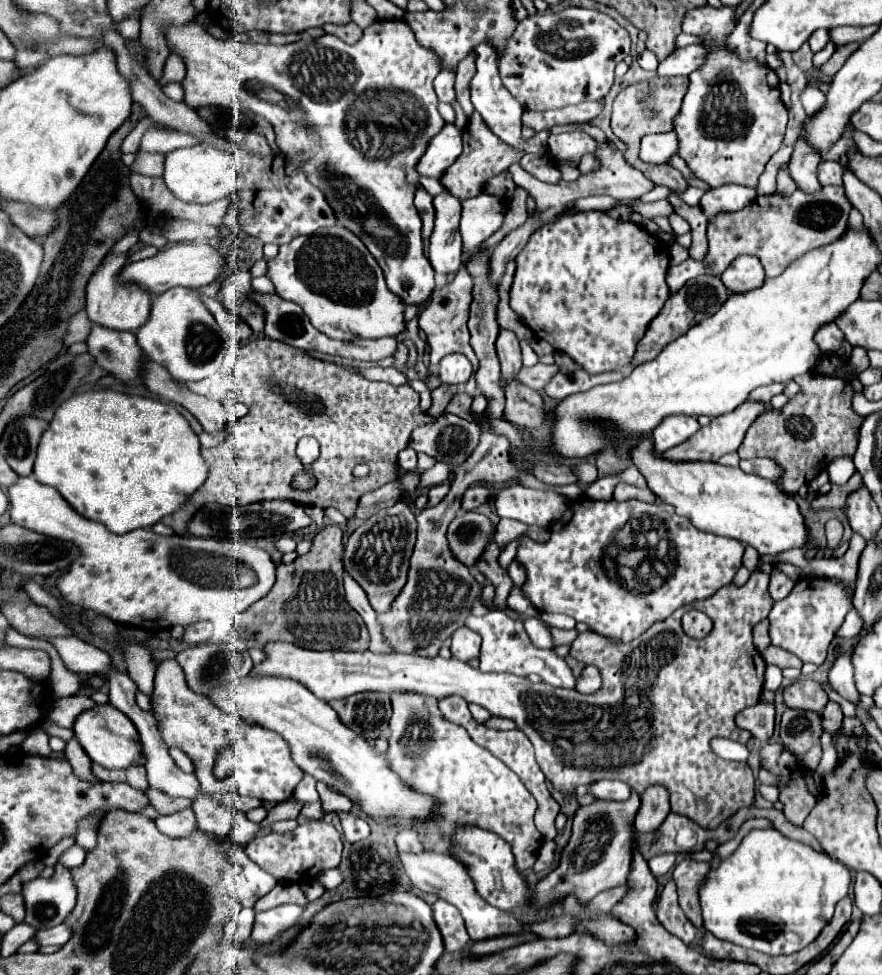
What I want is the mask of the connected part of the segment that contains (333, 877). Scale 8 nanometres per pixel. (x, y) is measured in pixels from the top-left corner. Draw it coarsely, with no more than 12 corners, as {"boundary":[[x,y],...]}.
{"boundary":[[339,868],[322,871],[316,880],[326,890],[337,888],[343,882]]}

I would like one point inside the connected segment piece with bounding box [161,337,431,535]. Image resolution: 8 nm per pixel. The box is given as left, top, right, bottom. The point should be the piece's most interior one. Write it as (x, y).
(290, 394)

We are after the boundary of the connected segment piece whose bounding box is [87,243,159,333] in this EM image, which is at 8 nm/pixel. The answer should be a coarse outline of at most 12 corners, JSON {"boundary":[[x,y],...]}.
{"boundary":[[137,243],[111,255],[87,285],[87,315],[113,331],[147,319],[145,289],[119,283],[123,265],[157,255]]}

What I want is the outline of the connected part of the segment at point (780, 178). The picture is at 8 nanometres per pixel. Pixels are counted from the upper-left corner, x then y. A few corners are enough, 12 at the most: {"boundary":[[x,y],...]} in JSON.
{"boundary":[[787,165],[777,175],[777,193],[791,195],[797,185]]}

